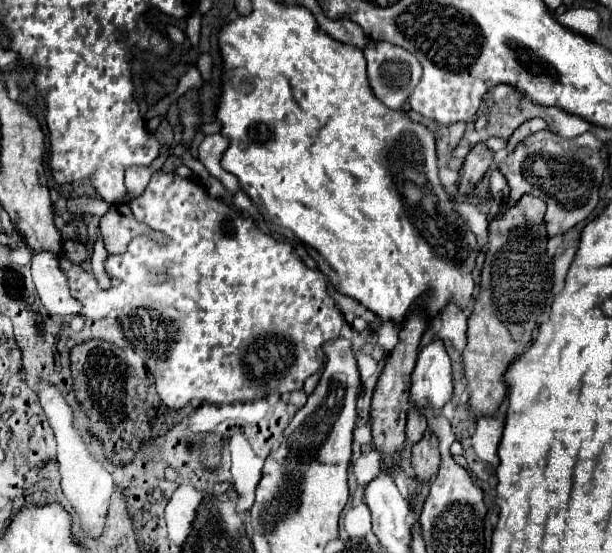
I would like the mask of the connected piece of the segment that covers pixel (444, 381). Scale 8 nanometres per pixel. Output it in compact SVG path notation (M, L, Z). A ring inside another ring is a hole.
M441 339L427 343L417 357L411 373L411 399L417 409L441 409L453 393L451 359Z

